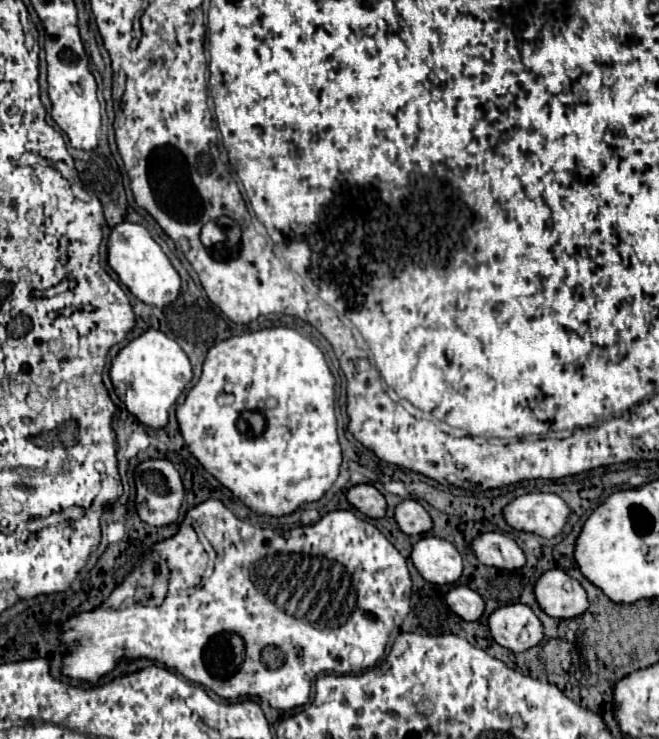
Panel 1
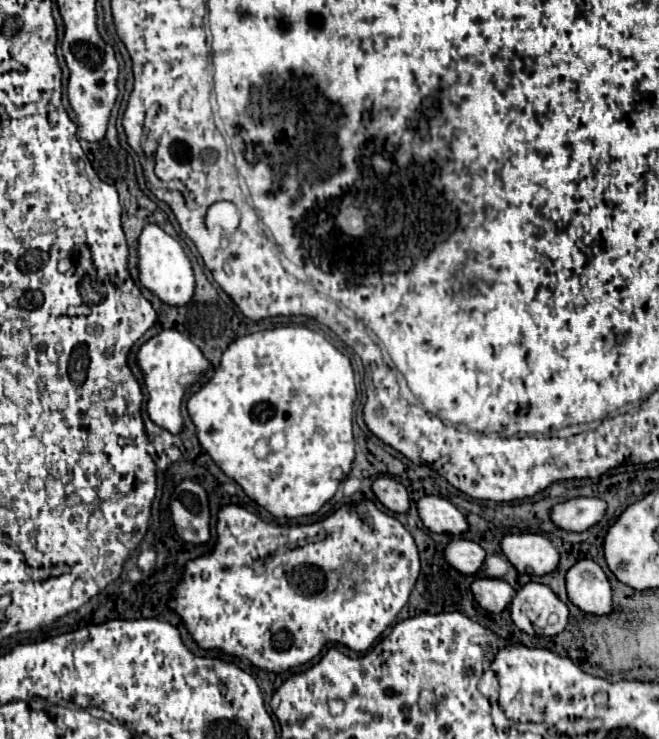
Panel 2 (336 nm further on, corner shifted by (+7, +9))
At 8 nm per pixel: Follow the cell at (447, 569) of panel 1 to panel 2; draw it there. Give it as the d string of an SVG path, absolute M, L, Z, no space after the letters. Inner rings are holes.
M454 539L444 549L444 559L464 575L474 575L486 559L486 551L468 539Z

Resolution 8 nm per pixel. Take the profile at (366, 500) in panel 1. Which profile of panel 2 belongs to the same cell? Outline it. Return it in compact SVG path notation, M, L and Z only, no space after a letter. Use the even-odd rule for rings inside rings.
M380 477L372 485L376 497L380 499L382 505L386 505L394 513L406 513L410 509L410 495L406 487L390 477Z

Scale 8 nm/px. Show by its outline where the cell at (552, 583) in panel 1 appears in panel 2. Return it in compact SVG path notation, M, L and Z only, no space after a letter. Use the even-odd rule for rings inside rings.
M592 559L578 561L566 573L568 597L584 613L610 615L612 613L612 587L598 563Z

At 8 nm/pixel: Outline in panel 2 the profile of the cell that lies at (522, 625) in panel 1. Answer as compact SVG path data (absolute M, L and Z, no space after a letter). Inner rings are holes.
M542 583L524 585L510 603L512 621L528 635L558 635L568 625L568 605Z

